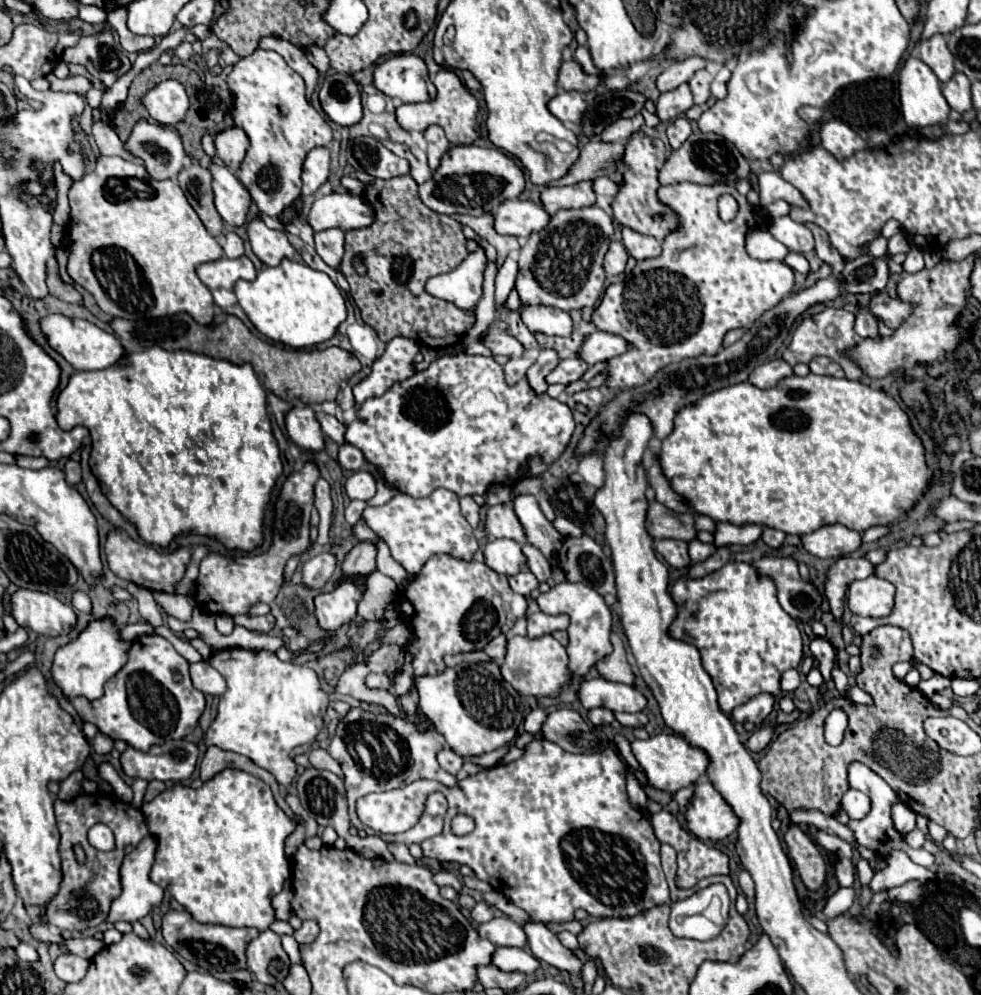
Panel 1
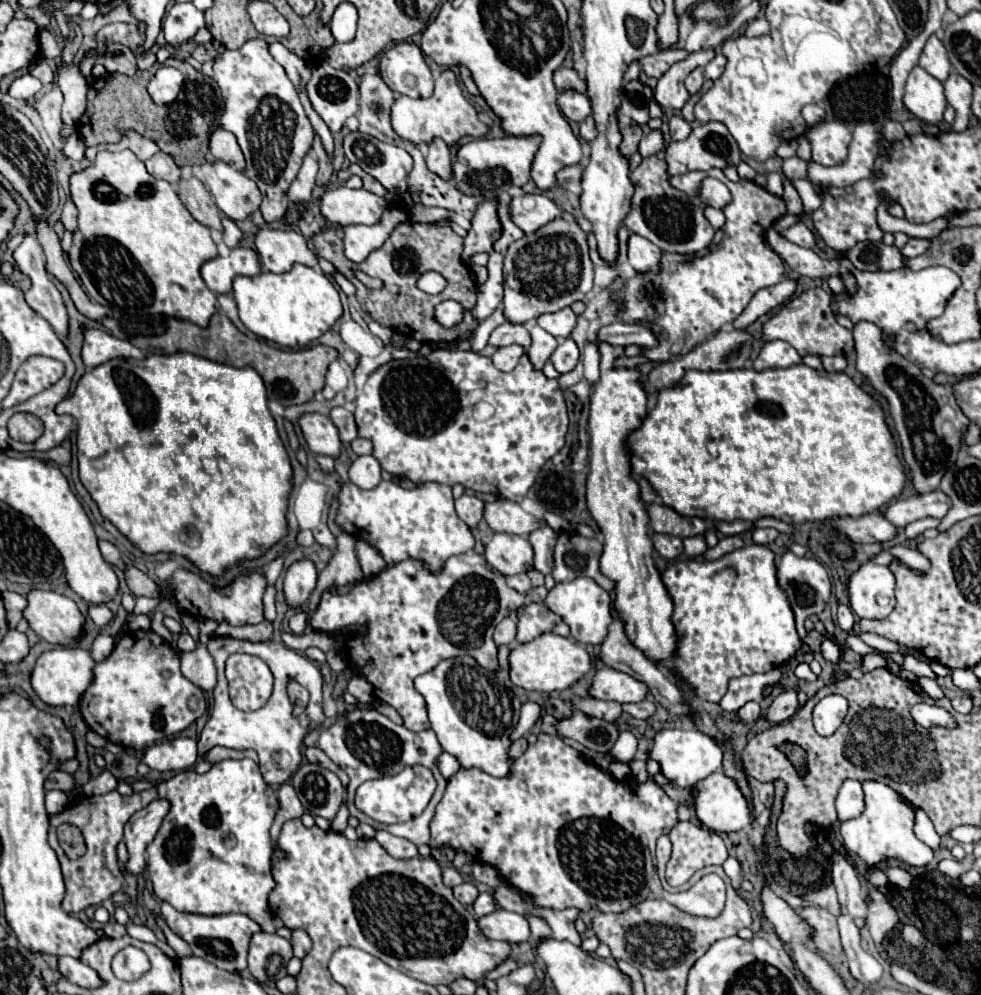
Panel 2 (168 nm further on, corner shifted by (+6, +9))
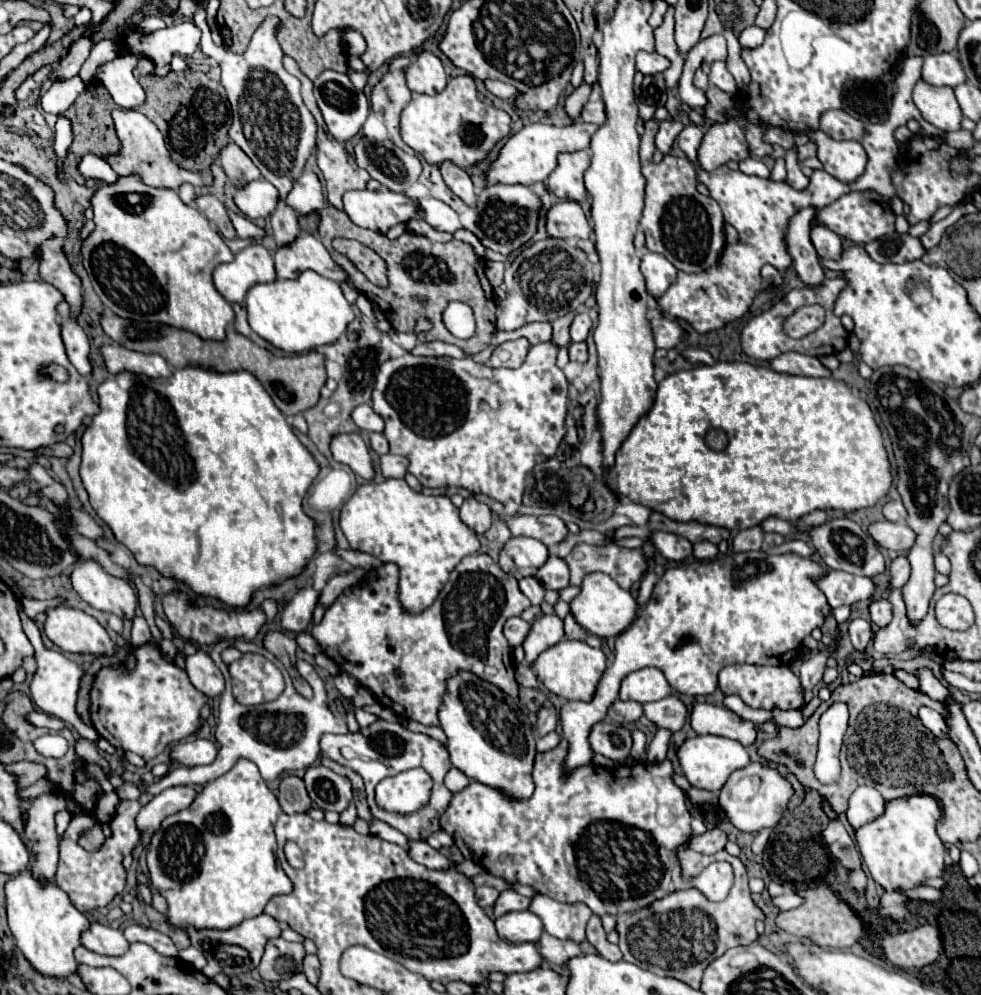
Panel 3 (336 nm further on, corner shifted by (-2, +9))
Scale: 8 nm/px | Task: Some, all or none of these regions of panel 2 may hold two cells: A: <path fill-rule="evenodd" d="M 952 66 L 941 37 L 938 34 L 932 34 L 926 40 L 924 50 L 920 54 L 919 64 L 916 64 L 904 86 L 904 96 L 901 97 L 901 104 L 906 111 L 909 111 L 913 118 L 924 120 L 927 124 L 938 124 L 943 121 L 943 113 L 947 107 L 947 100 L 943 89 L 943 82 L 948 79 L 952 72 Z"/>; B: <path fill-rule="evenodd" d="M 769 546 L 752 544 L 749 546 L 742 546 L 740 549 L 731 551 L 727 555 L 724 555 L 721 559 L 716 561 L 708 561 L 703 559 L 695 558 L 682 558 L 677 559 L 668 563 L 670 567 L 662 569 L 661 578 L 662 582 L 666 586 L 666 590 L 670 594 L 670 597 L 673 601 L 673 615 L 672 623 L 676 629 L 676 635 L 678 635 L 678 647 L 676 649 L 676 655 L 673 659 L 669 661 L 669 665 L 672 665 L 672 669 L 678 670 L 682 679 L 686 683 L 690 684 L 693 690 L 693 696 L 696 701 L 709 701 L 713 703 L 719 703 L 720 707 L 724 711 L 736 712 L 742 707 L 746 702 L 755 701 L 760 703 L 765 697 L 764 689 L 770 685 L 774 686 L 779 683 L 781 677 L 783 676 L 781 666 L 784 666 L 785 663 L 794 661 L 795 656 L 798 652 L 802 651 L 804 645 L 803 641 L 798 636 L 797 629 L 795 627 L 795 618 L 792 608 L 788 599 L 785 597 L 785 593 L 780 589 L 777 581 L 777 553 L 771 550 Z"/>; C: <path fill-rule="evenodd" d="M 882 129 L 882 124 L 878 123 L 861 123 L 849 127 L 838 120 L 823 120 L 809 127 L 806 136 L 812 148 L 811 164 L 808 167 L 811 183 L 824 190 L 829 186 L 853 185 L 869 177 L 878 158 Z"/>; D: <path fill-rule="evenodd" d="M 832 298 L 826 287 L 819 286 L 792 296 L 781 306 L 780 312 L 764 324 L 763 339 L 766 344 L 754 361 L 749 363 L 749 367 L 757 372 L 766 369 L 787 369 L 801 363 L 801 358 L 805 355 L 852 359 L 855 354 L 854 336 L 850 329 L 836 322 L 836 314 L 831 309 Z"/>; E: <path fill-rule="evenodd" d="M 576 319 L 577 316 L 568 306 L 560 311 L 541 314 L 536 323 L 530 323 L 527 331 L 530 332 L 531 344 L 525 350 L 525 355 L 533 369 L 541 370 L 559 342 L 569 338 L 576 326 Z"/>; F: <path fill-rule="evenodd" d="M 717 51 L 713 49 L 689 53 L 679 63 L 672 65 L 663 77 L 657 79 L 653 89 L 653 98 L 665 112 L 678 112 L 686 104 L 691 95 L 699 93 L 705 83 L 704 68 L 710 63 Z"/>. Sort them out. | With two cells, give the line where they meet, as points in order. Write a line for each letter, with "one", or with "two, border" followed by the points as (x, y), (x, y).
A: two, border (918, 64), (930, 73), (942, 82)
B: two, border (780, 668), (775, 666), (765, 672), (732, 678), (719, 702)
C: two, border (852, 127), (852, 137), (844, 160), (834, 165), (811, 162)
D: two, border (766, 342), (774, 339), (785, 340), (799, 354), (800, 358)
E: two, border (535, 323), (547, 331), (559, 341)
F: two, border (702, 66), (696, 66), (684, 79), (684, 86), (690, 95)

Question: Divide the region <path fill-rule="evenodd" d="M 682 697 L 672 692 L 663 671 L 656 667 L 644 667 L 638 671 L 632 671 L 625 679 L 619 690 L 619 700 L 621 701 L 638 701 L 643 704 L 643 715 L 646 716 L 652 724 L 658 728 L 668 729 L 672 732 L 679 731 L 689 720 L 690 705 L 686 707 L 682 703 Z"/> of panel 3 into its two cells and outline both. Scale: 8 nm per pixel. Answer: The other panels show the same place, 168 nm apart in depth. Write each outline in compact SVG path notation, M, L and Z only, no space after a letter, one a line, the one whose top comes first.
M644 667L632 671L625 679L619 690L619 700L648 703L660 701L672 693L663 671L656 667Z
M672 692L660 701L643 703L643 715L658 728L679 731L688 722L690 714L690 705L686 707L680 699L684 700Z

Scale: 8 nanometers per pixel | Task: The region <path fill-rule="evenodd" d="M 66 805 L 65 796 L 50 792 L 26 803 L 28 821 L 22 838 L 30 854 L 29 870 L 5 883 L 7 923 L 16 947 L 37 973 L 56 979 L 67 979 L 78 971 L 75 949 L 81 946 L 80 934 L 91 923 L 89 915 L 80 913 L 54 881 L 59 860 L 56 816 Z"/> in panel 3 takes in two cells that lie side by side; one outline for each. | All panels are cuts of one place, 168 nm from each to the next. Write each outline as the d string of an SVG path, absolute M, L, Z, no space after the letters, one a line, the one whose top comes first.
M50 792L40 795L37 799L25 805L28 821L25 824L22 838L25 840L30 854L29 871L32 873L32 877L42 884L49 884L49 882L55 880L59 860L56 816L59 814L59 811L65 811L67 809L66 805L65 796Z
M29 870L11 876L5 883L5 898L7 923L16 947L34 970L56 979L67 979L76 973L79 963L75 959L75 949L81 946L80 934L91 923L89 915L80 913L55 881L42 884Z

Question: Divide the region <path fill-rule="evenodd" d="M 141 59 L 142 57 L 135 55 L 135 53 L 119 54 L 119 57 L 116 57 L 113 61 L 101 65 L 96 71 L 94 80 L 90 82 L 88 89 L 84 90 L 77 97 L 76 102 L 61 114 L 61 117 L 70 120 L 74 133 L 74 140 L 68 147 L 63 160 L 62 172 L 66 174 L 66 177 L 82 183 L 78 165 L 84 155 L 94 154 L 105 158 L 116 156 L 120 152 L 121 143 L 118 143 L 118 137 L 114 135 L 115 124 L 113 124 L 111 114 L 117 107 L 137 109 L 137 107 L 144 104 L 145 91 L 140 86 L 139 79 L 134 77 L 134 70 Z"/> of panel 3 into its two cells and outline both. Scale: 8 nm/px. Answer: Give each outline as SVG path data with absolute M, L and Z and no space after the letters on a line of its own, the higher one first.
M135 53L119 54L96 71L95 78L106 87L119 108L137 109L144 104L145 91L139 79L134 77L134 70L141 59Z
M94 78L90 82L88 89L84 90L77 97L76 102L61 114L61 117L70 120L74 133L74 140L70 144L70 147L68 147L65 159L63 160L62 172L66 174L66 177L82 183L82 176L80 176L80 172L78 171L78 165L84 155L94 154L105 158L116 156L120 152L121 143L118 143L118 137L114 135L115 124L113 124L111 117L111 114L117 107L106 87Z

